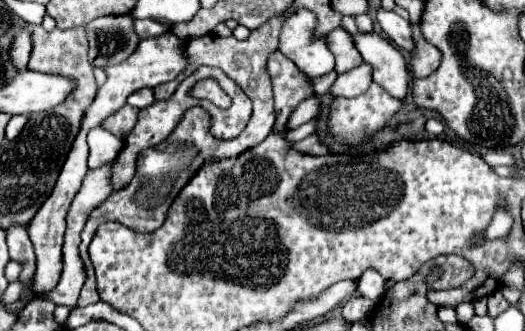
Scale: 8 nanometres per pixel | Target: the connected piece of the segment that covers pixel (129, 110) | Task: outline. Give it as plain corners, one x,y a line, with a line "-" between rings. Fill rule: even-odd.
124,104
116,114
108,116
104,122
102,122
102,128
116,134
118,138
126,140
128,134
132,132
132,126
136,124
136,118
138,118
138,112
140,108
134,108
130,104

